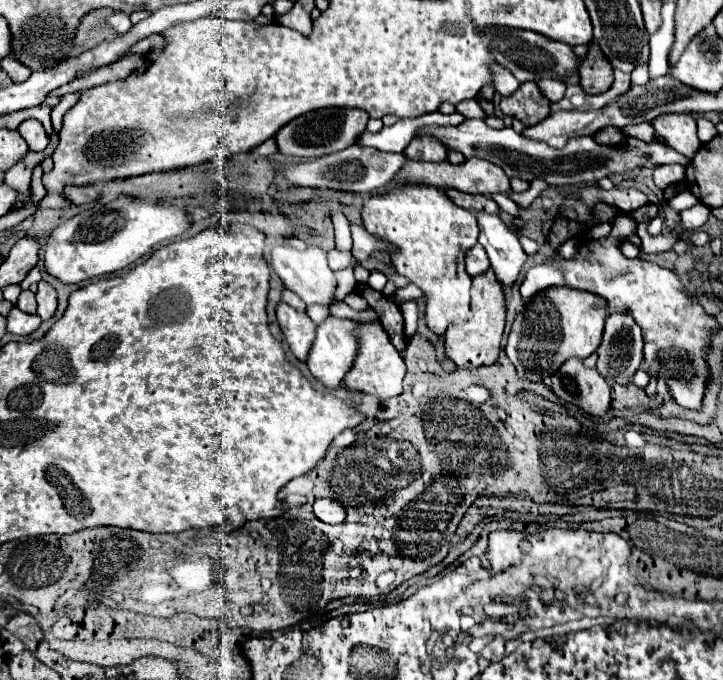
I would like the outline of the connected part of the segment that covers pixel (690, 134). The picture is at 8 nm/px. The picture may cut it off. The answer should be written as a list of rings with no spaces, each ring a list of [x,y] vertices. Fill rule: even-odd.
[[[662,114],[652,120],[652,126],[670,148],[688,158],[692,158],[702,146],[696,136],[696,120],[690,114]]]

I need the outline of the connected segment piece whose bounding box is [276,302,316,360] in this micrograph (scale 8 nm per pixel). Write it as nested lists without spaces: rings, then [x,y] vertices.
[[[278,302],[276,308],[276,316],[278,316],[278,324],[294,352],[294,356],[298,360],[306,360],[308,356],[308,348],[312,346],[314,340],[314,322],[310,320],[310,316],[306,312],[300,312],[292,306],[288,306],[286,302]]]

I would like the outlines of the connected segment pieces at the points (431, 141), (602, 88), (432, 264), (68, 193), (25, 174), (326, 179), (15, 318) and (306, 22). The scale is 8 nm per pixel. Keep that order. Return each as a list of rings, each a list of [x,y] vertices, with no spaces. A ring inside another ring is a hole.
[[[416,136],[416,140],[412,140],[404,152],[412,156],[412,160],[440,162],[446,158],[444,144],[434,136]]]
[[[592,42],[590,52],[580,64],[580,86],[586,94],[600,94],[606,92],[612,82],[612,66],[608,64],[608,58],[598,50],[598,46]]]
[[[396,184],[380,194],[366,194],[362,206],[362,222],[364,228],[386,242],[392,242],[398,252],[392,254],[392,264],[398,274],[406,276],[412,284],[420,286],[426,298],[426,324],[440,336],[444,336],[446,328],[452,322],[468,320],[470,312],[470,276],[464,270],[464,254],[478,242],[476,218],[472,212],[456,206],[444,190],[428,184]]]
[[[66,184],[66,188],[62,190],[62,196],[72,202],[72,204],[88,204],[96,198],[100,198],[100,192],[94,186],[76,186],[76,184]]]
[[[30,152],[24,164],[16,166],[12,172],[6,174],[6,184],[8,184],[12,190],[16,190],[16,192],[18,192],[18,198],[20,198],[20,200],[16,202],[16,206],[10,208],[10,212],[20,210],[20,208],[24,208],[24,206],[30,202],[30,198],[32,198],[32,186],[30,186],[32,166],[34,166],[38,160],[44,160],[44,158],[46,158],[44,152],[40,152],[40,154],[38,154],[38,152]]]
[[[354,144],[342,152],[328,154],[322,158],[316,158],[312,162],[304,162],[298,166],[284,166],[282,172],[288,178],[288,182],[298,186],[310,186],[310,188],[334,188],[344,192],[372,192],[374,188],[386,186],[400,170],[402,166],[410,162],[406,154],[388,154],[380,152],[376,148],[364,148],[360,144]]]
[[[12,306],[12,310],[6,316],[6,322],[8,322],[8,332],[28,336],[28,334],[32,334],[40,326],[42,320],[40,320],[38,314],[26,314],[20,308]]]
[[[294,4],[294,8],[288,14],[280,16],[278,22],[284,24],[284,26],[288,26],[288,28],[298,30],[304,36],[310,36],[310,32],[312,32],[312,18],[300,8],[300,4]]]

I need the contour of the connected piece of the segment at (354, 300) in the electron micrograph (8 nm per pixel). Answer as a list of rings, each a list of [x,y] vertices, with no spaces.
[[[350,292],[345,299],[345,303],[356,311],[363,311],[368,307],[366,300],[356,292]]]

